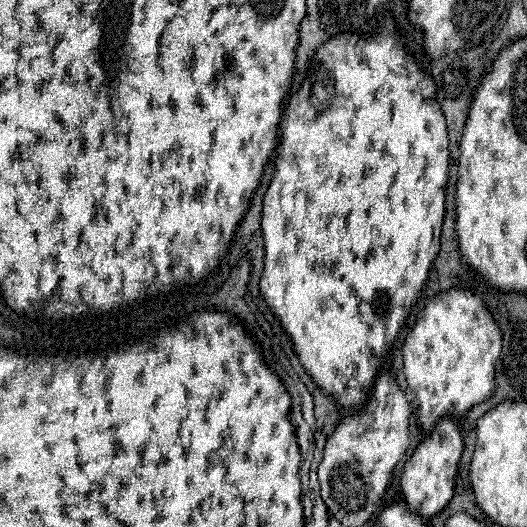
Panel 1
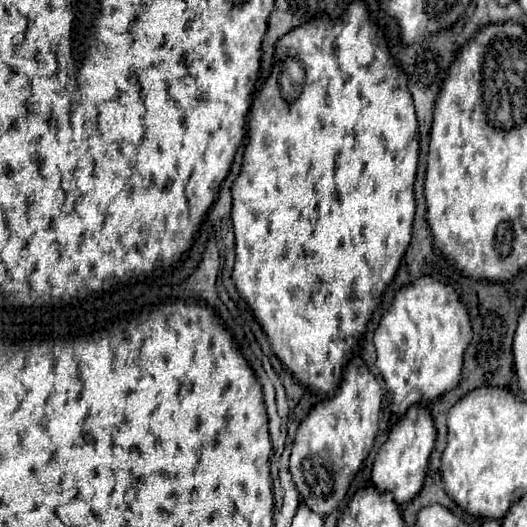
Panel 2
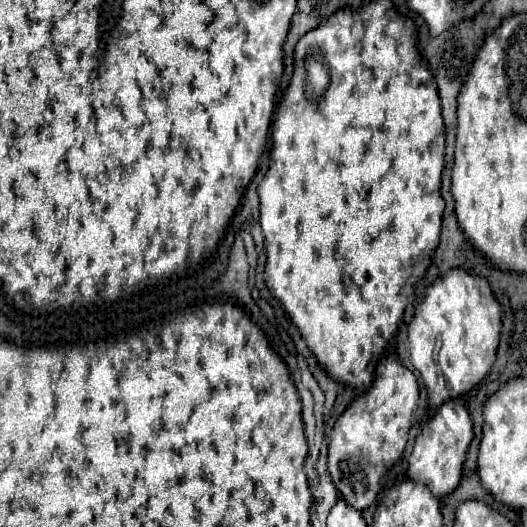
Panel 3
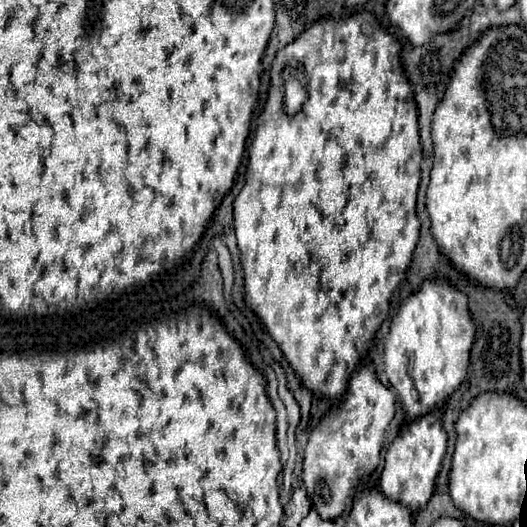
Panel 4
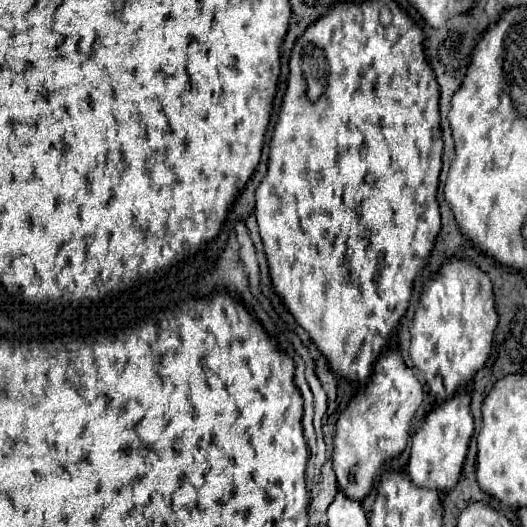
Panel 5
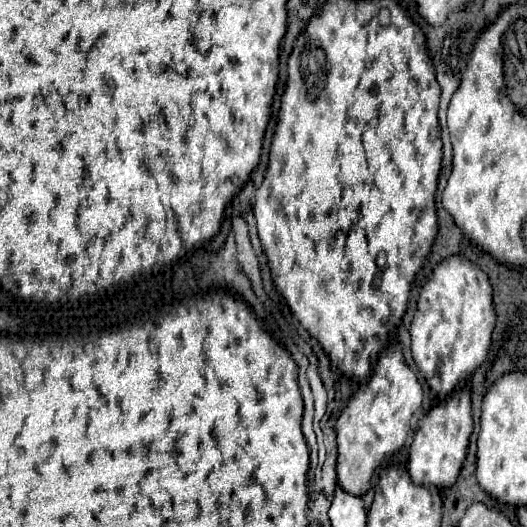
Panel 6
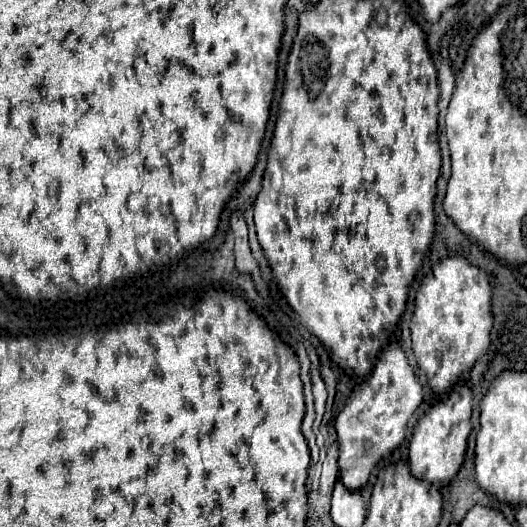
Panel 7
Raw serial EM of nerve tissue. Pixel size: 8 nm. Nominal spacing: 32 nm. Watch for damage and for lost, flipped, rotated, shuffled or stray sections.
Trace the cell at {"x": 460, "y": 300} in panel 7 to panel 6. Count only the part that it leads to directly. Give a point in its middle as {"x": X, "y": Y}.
{"x": 453, "y": 321}

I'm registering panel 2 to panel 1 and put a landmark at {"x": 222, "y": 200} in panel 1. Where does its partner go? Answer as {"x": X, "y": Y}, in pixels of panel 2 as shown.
{"x": 192, "y": 190}

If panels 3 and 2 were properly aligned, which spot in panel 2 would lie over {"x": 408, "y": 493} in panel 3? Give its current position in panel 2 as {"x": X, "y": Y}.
{"x": 370, "y": 496}

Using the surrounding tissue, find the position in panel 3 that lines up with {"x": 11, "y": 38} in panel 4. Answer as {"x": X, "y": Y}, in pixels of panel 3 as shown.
{"x": 31, "y": 29}

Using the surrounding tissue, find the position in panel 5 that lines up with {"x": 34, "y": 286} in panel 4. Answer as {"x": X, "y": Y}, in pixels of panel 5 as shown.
{"x": 58, "y": 277}

